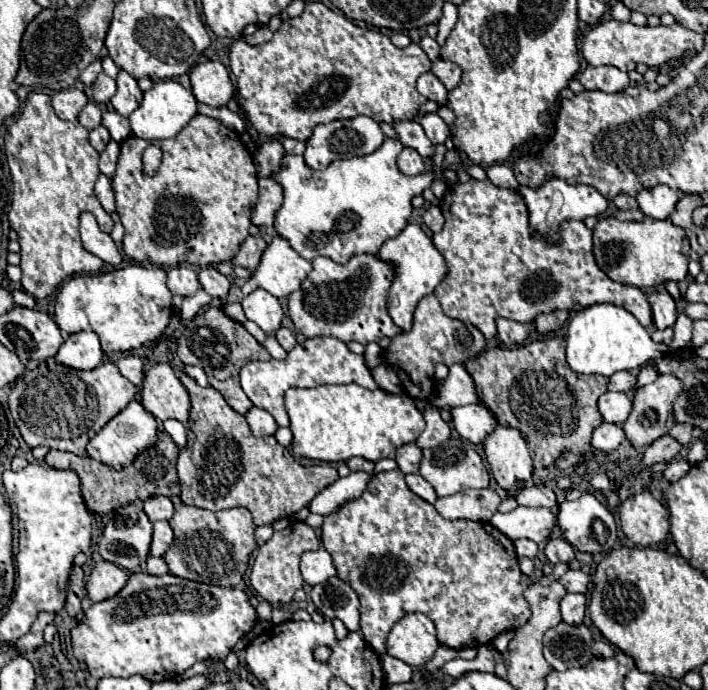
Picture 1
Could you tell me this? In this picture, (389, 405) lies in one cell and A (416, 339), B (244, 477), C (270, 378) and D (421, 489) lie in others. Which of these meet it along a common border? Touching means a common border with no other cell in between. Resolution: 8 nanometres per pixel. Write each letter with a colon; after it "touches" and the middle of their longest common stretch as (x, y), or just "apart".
A: touches (408, 395)
B: touches (329, 463)
C: touches (318, 386)
D: apart

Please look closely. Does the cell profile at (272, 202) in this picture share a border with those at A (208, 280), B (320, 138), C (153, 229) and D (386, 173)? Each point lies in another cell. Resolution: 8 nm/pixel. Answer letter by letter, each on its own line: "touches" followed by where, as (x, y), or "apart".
A: apart
B: apart
C: touches (253, 201)
D: touches (282, 199)

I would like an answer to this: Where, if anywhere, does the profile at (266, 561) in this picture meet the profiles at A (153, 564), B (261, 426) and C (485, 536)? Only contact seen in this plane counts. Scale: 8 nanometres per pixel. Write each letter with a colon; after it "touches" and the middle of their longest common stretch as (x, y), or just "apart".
A: apart
B: apart
C: touches (319, 538)

